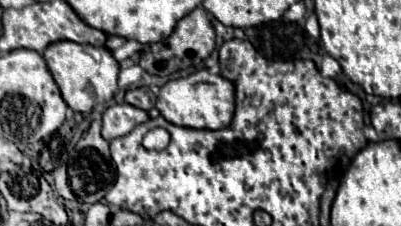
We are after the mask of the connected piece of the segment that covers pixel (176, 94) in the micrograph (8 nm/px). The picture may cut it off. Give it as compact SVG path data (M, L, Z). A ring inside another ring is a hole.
M200 69L188 77L174 79L162 85L156 99L156 109L166 121L174 125L194 129L222 129L230 125L234 117L234 99L234 83L230 83L222 75L210 73L208 69Z

